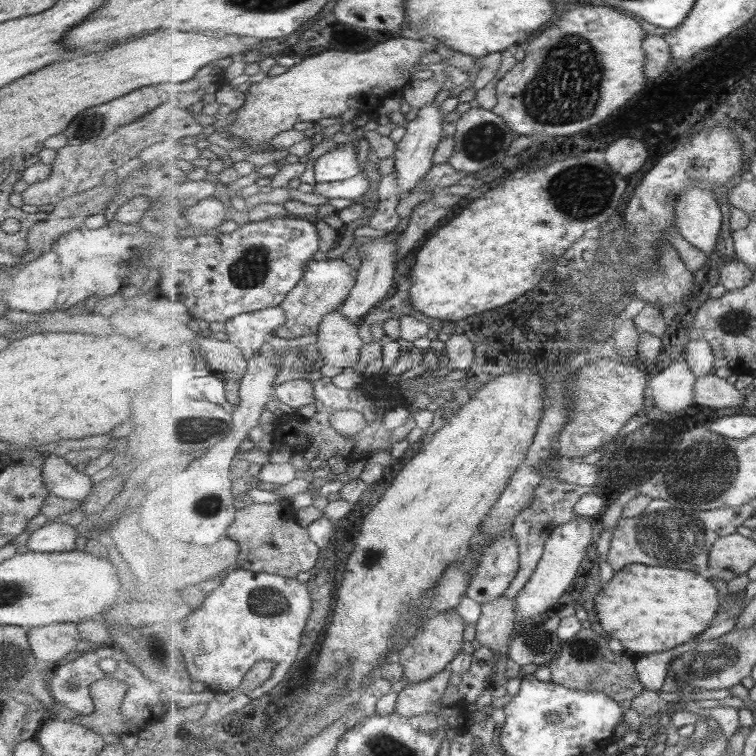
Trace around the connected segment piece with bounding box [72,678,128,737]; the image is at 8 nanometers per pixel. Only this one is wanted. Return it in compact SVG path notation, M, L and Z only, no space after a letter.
M112 678L98 680L91 685L90 697L95 705L95 712L79 715L72 720L100 735L113 734L120 737L126 733L126 720L119 708L125 698L128 686Z

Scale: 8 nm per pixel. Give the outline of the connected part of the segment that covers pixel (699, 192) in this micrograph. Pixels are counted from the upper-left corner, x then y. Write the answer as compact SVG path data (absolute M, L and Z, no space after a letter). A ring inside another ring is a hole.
M692 186L679 202L679 232L710 256L724 226L724 212L713 189Z

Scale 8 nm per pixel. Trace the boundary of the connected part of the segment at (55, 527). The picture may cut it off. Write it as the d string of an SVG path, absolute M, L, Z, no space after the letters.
M50 520L31 533L27 548L34 552L61 553L76 549L77 530L60 520Z

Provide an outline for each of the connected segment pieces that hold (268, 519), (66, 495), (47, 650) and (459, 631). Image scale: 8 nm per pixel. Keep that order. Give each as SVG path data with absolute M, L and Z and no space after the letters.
M290 500L275 503L255 502L248 508L240 509L237 519L229 528L228 536L240 543L240 568L290 578L298 576L300 572L312 570L320 562L320 554L324 550L311 537L307 518L296 511Z
M46 454L43 477L49 494L68 500L86 500L92 492L90 476L76 471L62 456Z
M56 622L32 627L27 629L27 635L37 661L55 665L74 656L81 641L78 624L75 622Z
M452 609L436 615L418 628L414 637L409 639L407 646L400 650L400 663L404 666L404 676L409 684L432 680L440 672L444 672L456 660L456 656L460 656L460 652L464 652L466 625L467 621L458 609Z

